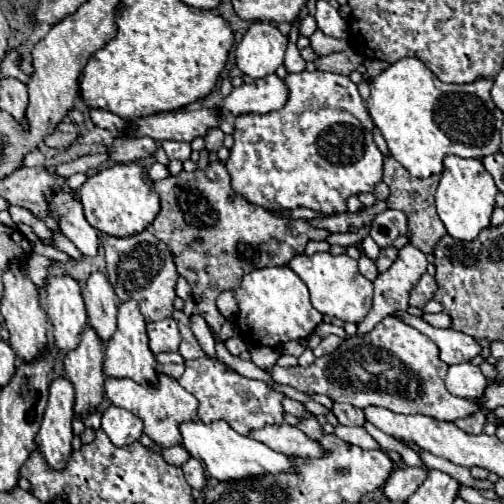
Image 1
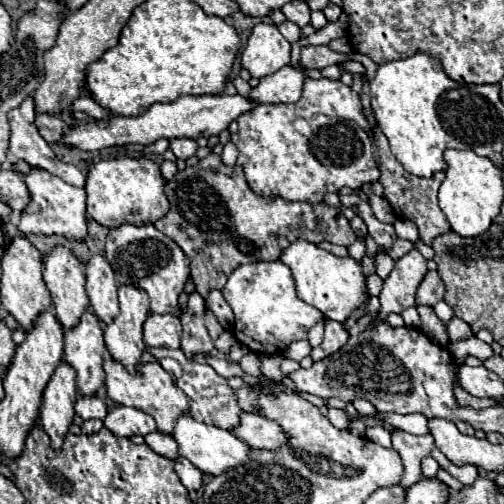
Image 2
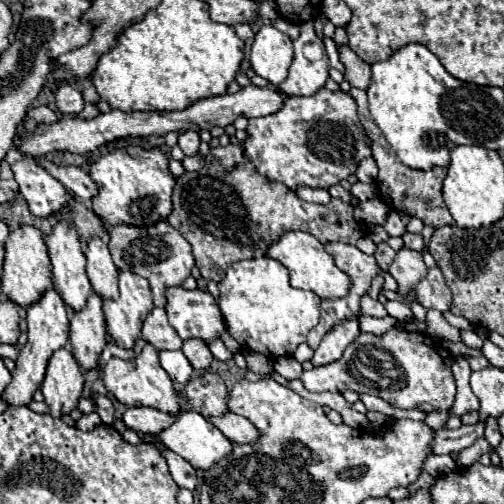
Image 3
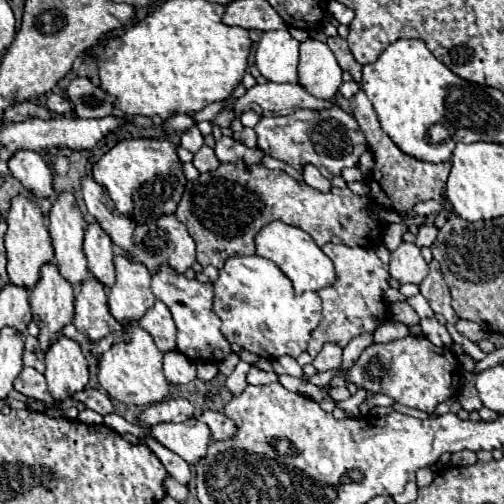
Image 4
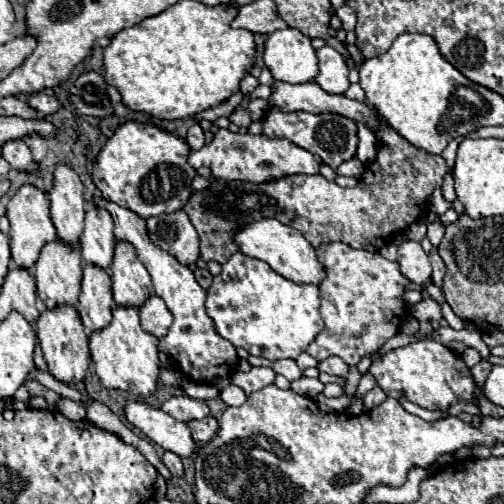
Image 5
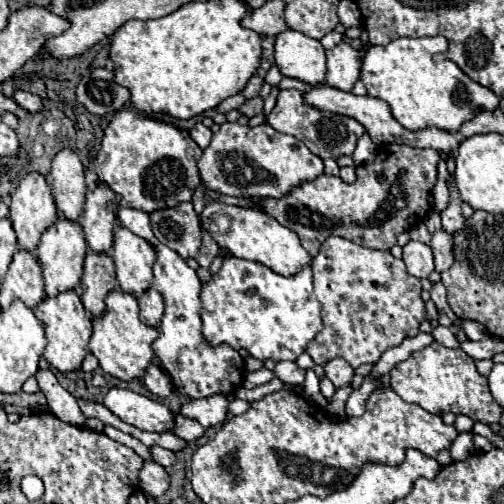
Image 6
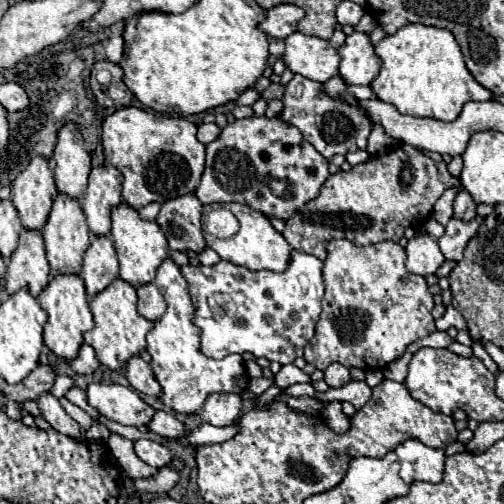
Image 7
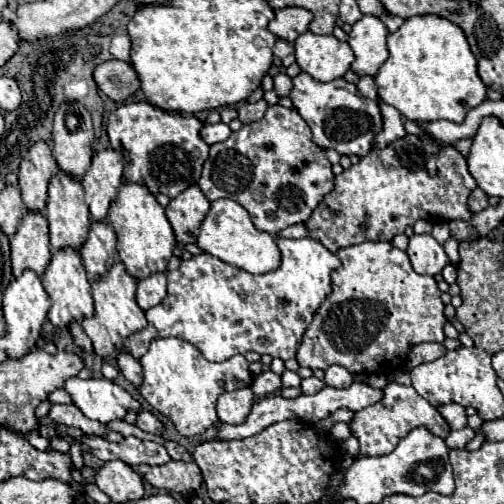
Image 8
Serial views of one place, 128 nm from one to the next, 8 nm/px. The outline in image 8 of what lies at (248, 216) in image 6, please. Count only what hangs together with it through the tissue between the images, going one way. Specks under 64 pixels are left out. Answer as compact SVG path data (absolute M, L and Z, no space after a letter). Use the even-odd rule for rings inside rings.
M214 200L208 216L202 222L200 234L196 238L196 246L220 258L226 264L238 266L250 274L264 274L272 272L280 266L280 250L276 248L276 242L266 232L260 232L254 228L248 212L234 200Z

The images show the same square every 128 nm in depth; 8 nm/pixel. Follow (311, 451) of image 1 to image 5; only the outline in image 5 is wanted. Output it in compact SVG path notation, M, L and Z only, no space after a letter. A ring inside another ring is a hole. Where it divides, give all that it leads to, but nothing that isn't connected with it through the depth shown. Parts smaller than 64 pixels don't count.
M208 416L208 420L190 420L188 422L188 426L190 426L190 430L192 430L192 438L198 442L208 442L208 440L212 440L212 436L216 436L216 432L218 432L218 422L216 422L216 418L212 418L212 416Z

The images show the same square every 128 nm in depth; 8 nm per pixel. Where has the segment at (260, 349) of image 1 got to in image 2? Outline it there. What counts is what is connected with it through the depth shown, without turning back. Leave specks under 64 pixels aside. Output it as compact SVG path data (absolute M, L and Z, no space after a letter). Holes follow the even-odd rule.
M264 354L264 356L260 356L262 374L264 374L268 380L274 380L274 382L280 382L280 380L282 380L280 358L282 358L280 354Z

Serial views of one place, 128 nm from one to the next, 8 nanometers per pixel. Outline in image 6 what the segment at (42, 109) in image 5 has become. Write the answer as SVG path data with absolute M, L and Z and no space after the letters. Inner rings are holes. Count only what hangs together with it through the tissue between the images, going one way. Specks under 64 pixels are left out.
M16 90L16 92L12 94L12 100L14 100L20 108L24 108L24 110L28 110L28 112L38 112L38 110L42 110L42 98L36 96L36 94L32 94L32 92L28 92L28 90Z

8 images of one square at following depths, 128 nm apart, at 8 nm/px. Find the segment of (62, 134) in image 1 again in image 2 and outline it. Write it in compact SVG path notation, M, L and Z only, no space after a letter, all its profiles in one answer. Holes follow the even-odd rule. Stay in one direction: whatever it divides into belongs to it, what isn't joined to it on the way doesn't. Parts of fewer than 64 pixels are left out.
M36 114L36 128L40 132L40 136L46 140L46 142L58 142L60 136L64 134L64 130L68 128L60 118L56 118L54 114Z

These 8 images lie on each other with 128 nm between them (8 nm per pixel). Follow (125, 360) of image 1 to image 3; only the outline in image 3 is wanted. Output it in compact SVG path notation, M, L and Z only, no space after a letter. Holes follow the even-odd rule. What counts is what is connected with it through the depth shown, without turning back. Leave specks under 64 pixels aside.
M120 270L118 278L120 278L120 296L116 300L104 300L104 316L106 316L108 332L116 340L116 344L122 348L132 348L134 340L140 336L144 316L154 308L152 290L148 280L144 276L138 276L136 272Z

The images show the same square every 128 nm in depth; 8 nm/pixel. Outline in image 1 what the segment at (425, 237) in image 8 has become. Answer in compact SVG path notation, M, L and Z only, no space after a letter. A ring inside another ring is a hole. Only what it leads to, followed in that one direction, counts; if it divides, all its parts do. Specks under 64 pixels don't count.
M406 244L398 252L398 258L394 260L394 264L374 280L374 306L368 312L368 316L358 324L358 334L368 334L386 316L392 316L396 310L406 310L408 308L410 290L418 284L420 276L426 272L426 266L428 266L426 256L418 248L414 248L412 244Z

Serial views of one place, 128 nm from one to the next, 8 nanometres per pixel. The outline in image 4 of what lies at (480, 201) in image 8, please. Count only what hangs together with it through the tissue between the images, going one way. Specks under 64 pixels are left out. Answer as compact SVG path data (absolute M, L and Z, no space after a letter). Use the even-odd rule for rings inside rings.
M420 226L416 244L418 246L432 246L434 240L436 240L436 236L438 236L438 228L436 226Z

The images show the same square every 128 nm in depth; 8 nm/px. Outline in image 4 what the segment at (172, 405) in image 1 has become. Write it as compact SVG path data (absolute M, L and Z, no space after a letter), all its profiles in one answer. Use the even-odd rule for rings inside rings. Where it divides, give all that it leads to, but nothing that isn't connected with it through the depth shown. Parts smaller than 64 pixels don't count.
M122 324L122 330L128 334L128 340L114 342L108 352L98 356L98 382L100 386L116 400L124 404L146 406L152 402L160 402L168 396L168 382L162 370L164 354L156 348L152 336L144 332L140 326Z

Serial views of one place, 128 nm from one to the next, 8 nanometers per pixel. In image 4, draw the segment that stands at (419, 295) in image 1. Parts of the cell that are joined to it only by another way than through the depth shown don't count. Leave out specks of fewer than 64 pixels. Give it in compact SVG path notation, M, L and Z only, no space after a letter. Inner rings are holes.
M432 260L430 262L430 274L422 280L420 284L420 294L430 302L432 310L436 314L442 314L446 318L446 322L450 324L456 324L460 318L456 316L452 304L450 304L450 290L444 282L444 276L440 272L440 262L438 260Z

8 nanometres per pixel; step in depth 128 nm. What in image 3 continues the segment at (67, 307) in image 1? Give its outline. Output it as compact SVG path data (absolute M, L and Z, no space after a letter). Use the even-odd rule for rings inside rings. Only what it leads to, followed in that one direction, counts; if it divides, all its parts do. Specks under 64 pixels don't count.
M60 220L50 236L46 236L46 246L48 246L48 254L52 260L52 274L54 274L54 288L62 294L64 302L72 308L72 310L80 310L84 308L88 296L92 294L92 286L90 280L86 276L86 256L82 252L82 244L80 244L80 236L76 232L76 226L70 220Z

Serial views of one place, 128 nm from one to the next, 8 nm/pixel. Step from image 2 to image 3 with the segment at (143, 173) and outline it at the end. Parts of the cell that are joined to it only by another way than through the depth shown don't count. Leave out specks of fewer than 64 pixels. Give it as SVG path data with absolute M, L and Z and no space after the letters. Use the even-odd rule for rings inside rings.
M128 146L118 148L106 156L102 156L98 162L90 166L90 176L98 184L98 196L92 200L94 212L110 226L118 224L132 224L132 226L148 226L156 224L158 220L164 220L172 212L172 188L176 184L174 176L168 170L170 156L162 148L140 148L140 146Z

